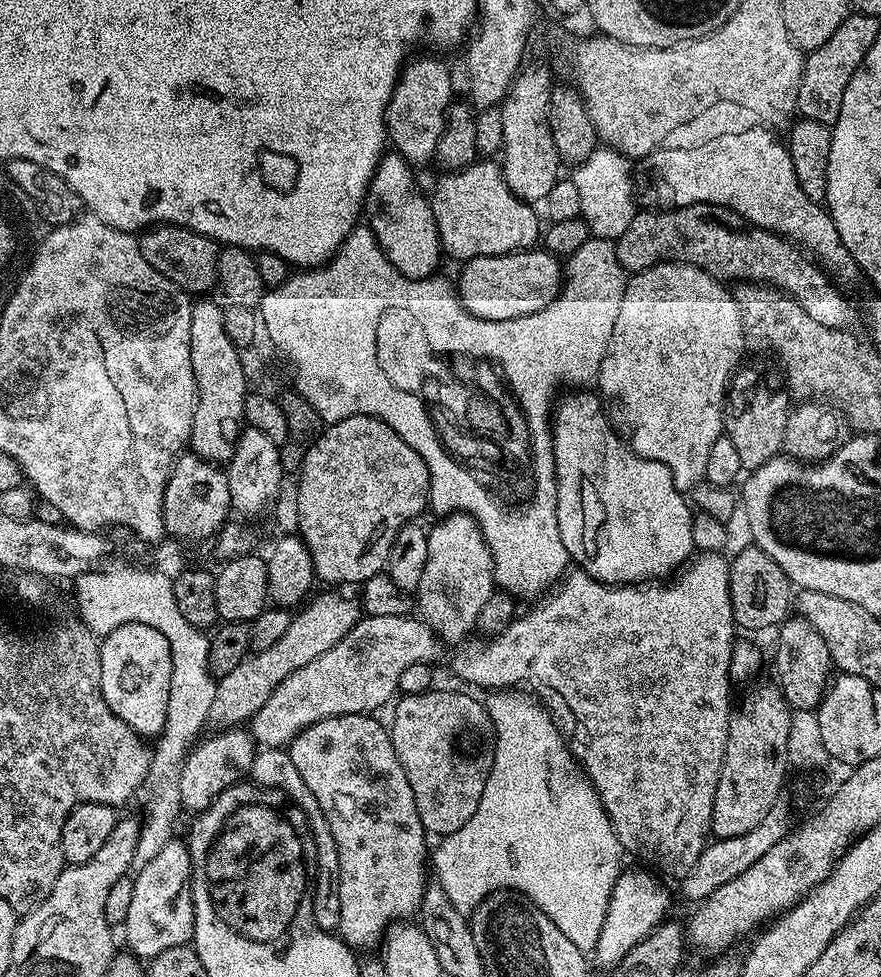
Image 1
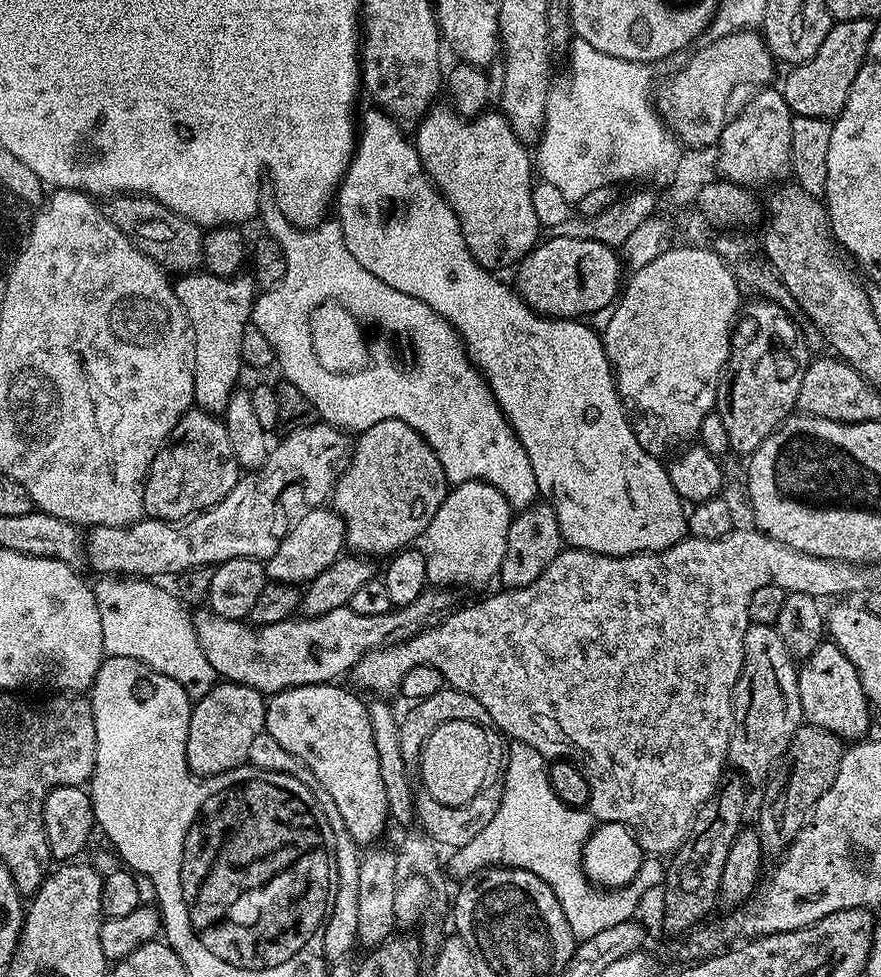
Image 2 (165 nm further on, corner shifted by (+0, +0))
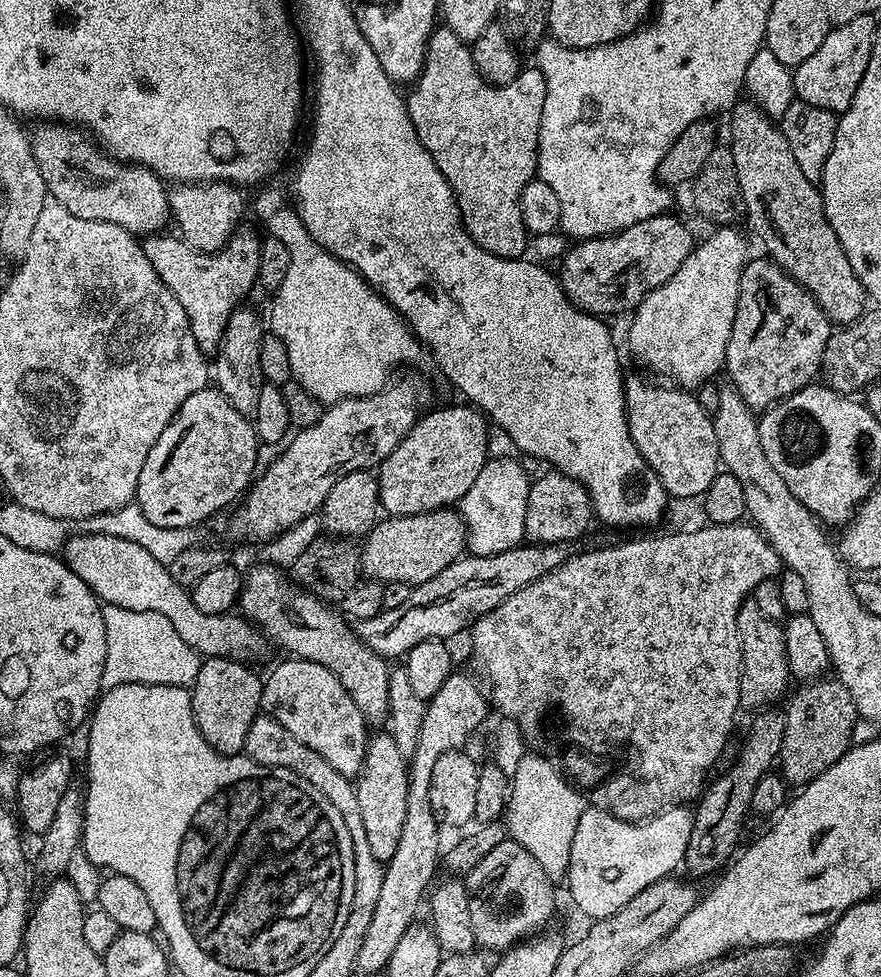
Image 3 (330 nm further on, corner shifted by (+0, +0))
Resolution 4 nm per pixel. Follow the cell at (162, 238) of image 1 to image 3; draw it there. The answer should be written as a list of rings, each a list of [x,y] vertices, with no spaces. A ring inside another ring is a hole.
[[[44,122],[39,126],[37,132],[31,133],[34,162],[42,170],[49,197],[70,210],[74,218],[105,220],[133,234],[160,234],[167,224],[169,227],[169,189],[157,172],[108,155],[79,127],[63,122]]]

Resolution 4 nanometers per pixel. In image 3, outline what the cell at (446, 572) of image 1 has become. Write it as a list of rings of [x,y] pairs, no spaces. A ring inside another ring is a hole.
[[[512,456],[491,457],[474,478],[470,490],[458,501],[458,511],[468,529],[466,548],[473,556],[493,556],[525,543],[527,496],[533,481]]]

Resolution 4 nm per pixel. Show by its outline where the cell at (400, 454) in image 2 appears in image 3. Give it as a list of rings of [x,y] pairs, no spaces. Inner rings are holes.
[[[460,404],[454,405],[453,408],[433,407],[425,411],[406,434],[406,438],[402,438],[402,442],[398,442],[398,446],[394,446],[391,454],[378,465],[380,506],[388,516],[413,516],[455,505],[464,497],[466,490],[470,490],[474,478],[478,478],[482,466],[490,459],[488,455],[490,421],[479,408]]]

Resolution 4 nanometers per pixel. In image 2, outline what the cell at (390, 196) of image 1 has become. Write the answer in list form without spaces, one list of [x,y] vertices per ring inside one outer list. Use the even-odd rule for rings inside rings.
[[[371,110],[364,116],[364,129],[359,129],[356,151],[352,153],[352,163],[348,165],[348,171],[340,182],[338,195],[334,200],[334,208],[338,213],[338,219],[342,226],[342,234],[346,242],[346,250],[358,258],[359,264],[366,266],[374,278],[382,278],[386,286],[394,286],[394,290],[402,290],[402,294],[410,294],[410,298],[418,298],[418,302],[426,302],[430,310],[442,314],[446,322],[460,335],[464,342],[464,350],[472,363],[480,370],[484,383],[492,392],[500,411],[504,413],[508,424],[522,442],[526,454],[530,458],[530,466],[534,466],[534,482],[536,491],[547,503],[552,505],[554,514],[557,515],[558,526],[561,528],[561,538],[568,548],[581,548],[594,554],[603,556],[633,556],[635,552],[661,552],[686,536],[686,504],[680,495],[674,490],[674,486],[668,477],[667,467],[657,457],[650,455],[636,437],[636,429],[630,419],[630,413],[620,399],[620,393],[616,390],[616,378],[612,370],[612,363],[604,349],[604,341],[601,333],[591,323],[583,319],[558,320],[554,316],[541,316],[532,311],[531,306],[521,298],[511,283],[503,284],[495,271],[483,268],[470,254],[466,246],[466,238],[462,238],[462,230],[454,210],[440,195],[435,184],[429,180],[424,172],[420,156],[416,152],[416,145],[411,139],[404,140],[405,129],[397,124],[392,117],[379,110]]]

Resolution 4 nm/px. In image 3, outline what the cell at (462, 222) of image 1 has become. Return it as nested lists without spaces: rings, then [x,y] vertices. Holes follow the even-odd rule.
[[[440,26],[428,40],[424,65],[407,93],[406,103],[410,122],[430,158],[442,170],[452,188],[460,220],[465,230],[482,250],[495,256],[523,257],[528,249],[529,232],[522,222],[520,199],[522,190],[537,175],[536,163],[540,153],[540,127],[542,102],[546,102],[546,78],[535,66],[525,67],[515,78],[505,84],[491,84],[484,80],[474,66],[471,47],[447,26]]]

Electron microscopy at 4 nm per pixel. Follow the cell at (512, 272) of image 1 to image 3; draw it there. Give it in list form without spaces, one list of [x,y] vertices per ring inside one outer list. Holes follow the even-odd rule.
[[[673,214],[651,216],[634,226],[624,229],[610,236],[597,236],[595,240],[582,240],[573,243],[564,252],[559,261],[560,272],[558,279],[564,287],[570,303],[576,305],[582,312],[588,312],[591,316],[609,318],[619,312],[631,313],[658,286],[662,286],[670,278],[674,278],[676,271],[686,262],[686,258],[694,247],[692,232]]]

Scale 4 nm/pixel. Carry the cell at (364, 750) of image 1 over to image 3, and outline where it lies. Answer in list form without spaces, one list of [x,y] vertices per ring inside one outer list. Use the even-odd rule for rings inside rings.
[[[284,658],[284,661],[262,680],[264,689],[260,695],[263,711],[276,719],[302,746],[310,746],[338,774],[355,778],[360,774],[360,767],[366,754],[370,735],[362,710],[354,706],[354,698],[346,694],[346,686],[326,666],[313,660]]]

